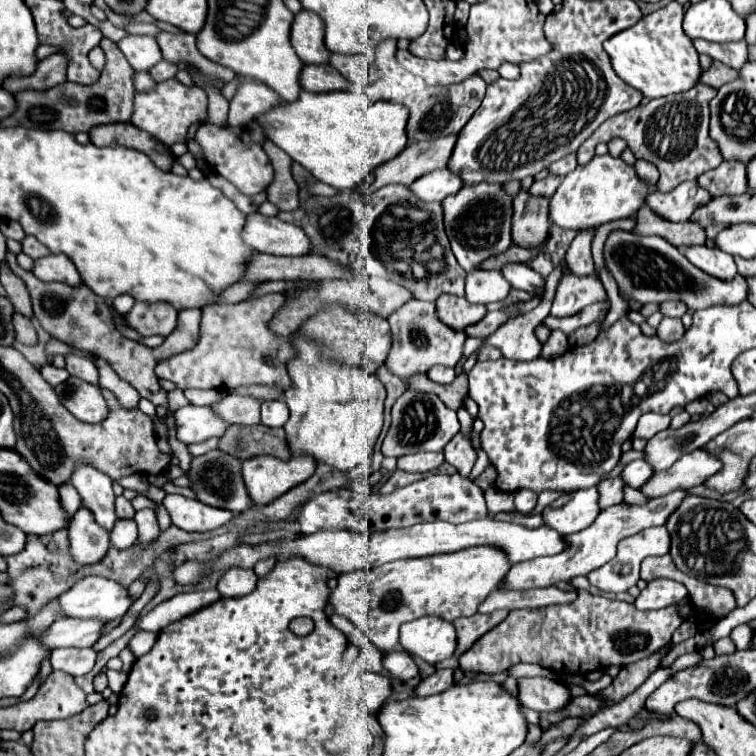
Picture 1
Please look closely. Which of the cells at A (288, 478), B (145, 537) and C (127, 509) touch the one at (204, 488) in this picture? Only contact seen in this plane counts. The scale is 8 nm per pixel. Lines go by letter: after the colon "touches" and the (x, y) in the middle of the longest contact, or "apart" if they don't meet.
A: touches (245, 486)
B: apart
C: apart

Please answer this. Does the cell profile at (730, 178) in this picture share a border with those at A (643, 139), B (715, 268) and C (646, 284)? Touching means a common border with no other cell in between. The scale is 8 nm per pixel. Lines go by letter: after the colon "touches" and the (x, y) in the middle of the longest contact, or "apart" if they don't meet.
A: touches (710, 169)
B: apart
C: apart

